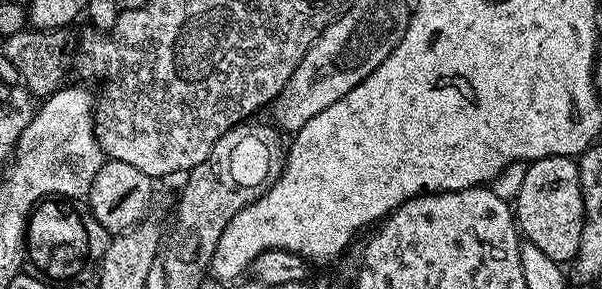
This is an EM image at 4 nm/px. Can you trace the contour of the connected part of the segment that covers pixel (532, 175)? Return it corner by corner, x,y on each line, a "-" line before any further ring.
567,155
542,157
528,163
526,175
514,200
516,226
530,245
561,265
571,264
582,241
584,202
578,177
578,162

